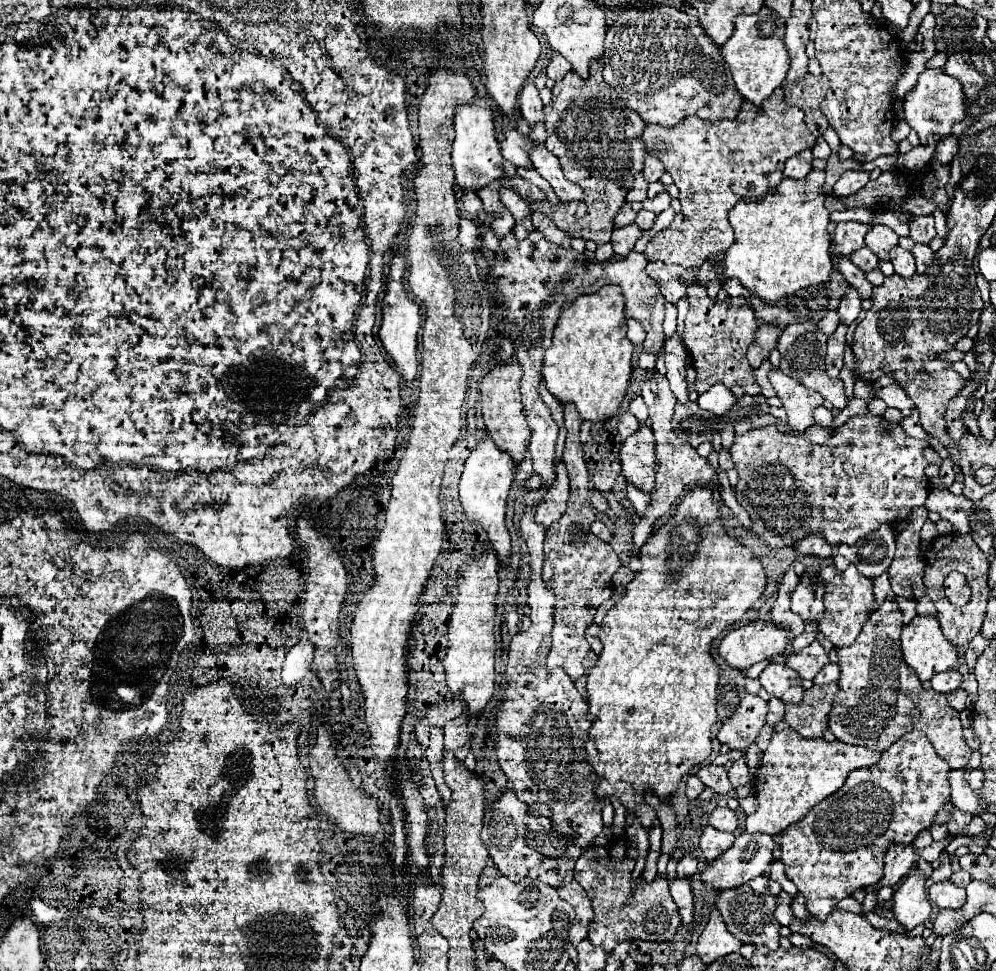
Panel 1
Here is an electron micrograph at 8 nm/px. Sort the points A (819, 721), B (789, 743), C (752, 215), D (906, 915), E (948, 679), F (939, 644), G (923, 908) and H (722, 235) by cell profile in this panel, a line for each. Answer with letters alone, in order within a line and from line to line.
A
B
C
D G
E
F
H

